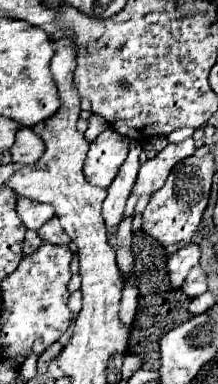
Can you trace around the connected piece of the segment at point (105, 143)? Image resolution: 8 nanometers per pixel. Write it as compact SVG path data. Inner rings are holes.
M106 128L98 138L90 144L86 162L84 162L84 174L86 180L92 186L108 188L114 176L118 174L122 162L128 154L128 138L122 134L116 134L116 130Z

